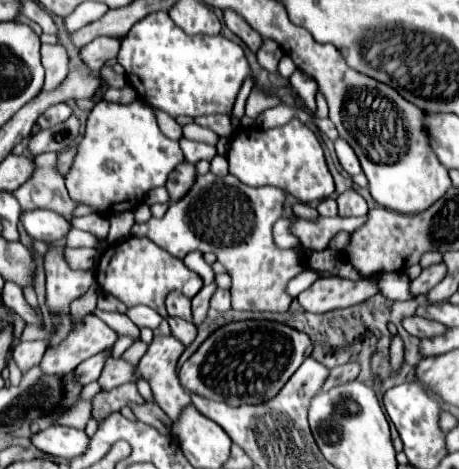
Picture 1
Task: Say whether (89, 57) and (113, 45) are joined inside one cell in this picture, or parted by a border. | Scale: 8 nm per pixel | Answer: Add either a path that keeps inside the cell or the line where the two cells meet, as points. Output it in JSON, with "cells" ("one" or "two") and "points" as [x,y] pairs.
{"cells":"one","points":[[101,53]]}

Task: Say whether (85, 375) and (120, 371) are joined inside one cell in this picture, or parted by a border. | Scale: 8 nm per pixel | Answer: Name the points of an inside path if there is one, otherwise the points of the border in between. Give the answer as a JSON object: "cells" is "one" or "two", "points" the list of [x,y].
{"cells":"two","points":[[98,380],[101,377],[106,361],[110,357],[112,357]]}

